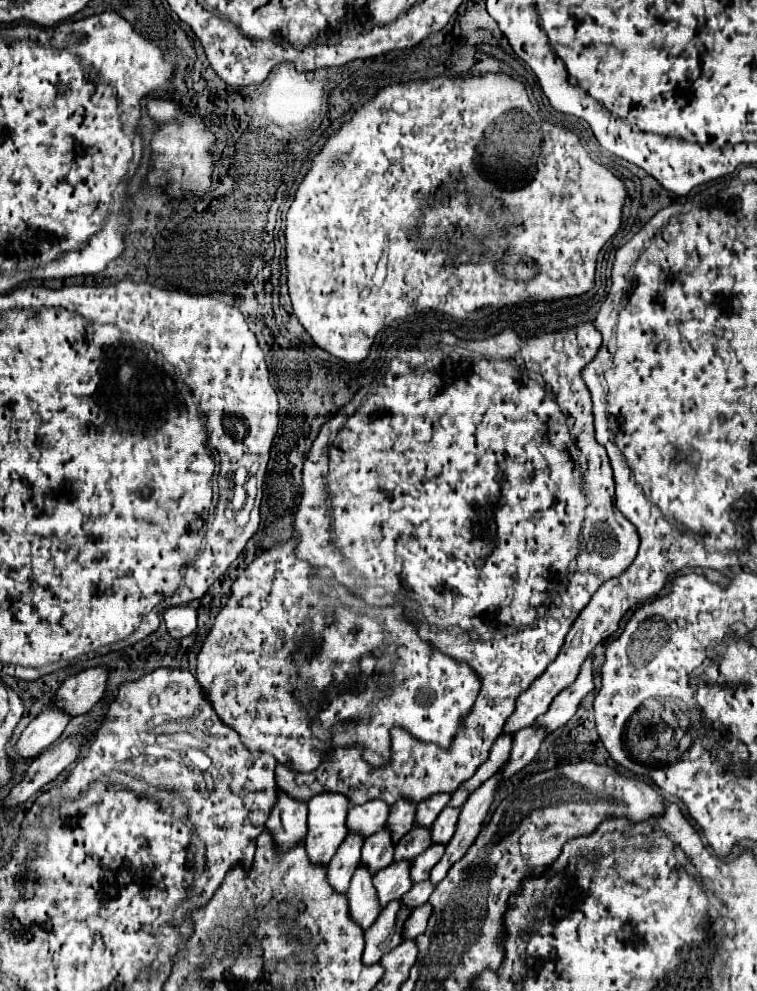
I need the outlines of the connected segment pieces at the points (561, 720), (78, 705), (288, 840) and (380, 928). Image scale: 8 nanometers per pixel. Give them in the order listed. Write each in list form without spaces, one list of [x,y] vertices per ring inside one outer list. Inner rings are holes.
[[[588,656],[580,668],[578,678],[574,680],[572,686],[564,688],[550,704],[548,712],[542,714],[536,724],[542,724],[548,732],[554,732],[556,728],[560,728],[562,724],[566,724],[578,710],[580,700],[594,690],[594,682],[592,682],[592,656]]]
[[[106,666],[86,668],[62,682],[62,686],[56,692],[56,700],[58,704],[66,704],[66,710],[72,716],[84,714],[104,696],[106,680],[108,680]]]
[[[282,790],[276,792],[276,804],[266,820],[266,828],[272,832],[278,850],[288,850],[306,836],[306,816],[306,802],[288,798]]]
[[[392,900],[384,906],[384,910],[380,912],[380,916],[376,918],[376,922],[364,932],[366,938],[366,948],[364,948],[364,956],[362,962],[364,964],[376,964],[380,962],[380,958],[390,952],[396,944],[400,944],[404,940],[402,930],[404,930],[404,922],[410,916],[410,908],[408,906],[400,906],[400,900]]]

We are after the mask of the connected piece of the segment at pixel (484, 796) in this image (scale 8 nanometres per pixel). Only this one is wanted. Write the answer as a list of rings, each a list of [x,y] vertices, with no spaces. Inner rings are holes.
[[[502,768],[498,774],[488,778],[476,792],[472,792],[470,798],[464,802],[458,824],[456,824],[456,832],[454,832],[452,840],[446,844],[446,854],[432,868],[432,874],[430,874],[432,884],[438,884],[440,878],[444,878],[444,874],[450,870],[450,866],[468,852],[472,842],[478,838],[482,826],[486,826],[488,810],[494,802],[494,794],[500,786],[500,778],[502,778]]]

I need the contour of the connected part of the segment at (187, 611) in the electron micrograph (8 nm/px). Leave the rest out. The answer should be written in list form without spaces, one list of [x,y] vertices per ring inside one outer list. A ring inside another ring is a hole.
[[[172,606],[164,612],[168,632],[174,638],[184,638],[196,630],[196,610],[192,606]]]

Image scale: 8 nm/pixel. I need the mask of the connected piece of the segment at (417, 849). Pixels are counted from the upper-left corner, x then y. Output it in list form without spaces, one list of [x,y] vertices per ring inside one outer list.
[[[414,826],[400,842],[396,842],[394,860],[412,860],[430,846],[430,828]]]

